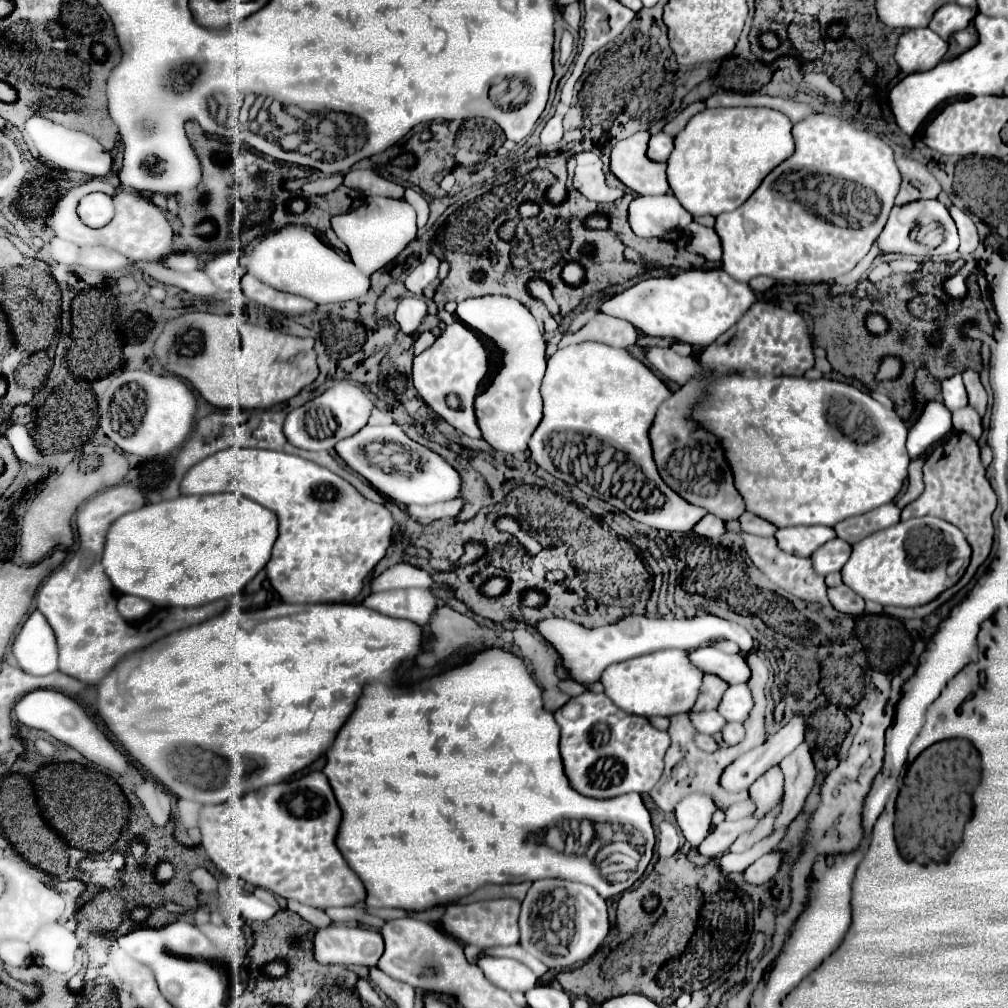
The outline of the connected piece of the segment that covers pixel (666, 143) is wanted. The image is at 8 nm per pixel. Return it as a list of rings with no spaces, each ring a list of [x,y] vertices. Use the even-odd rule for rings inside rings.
[[[660,131],[660,133],[652,135],[652,139],[650,139],[648,157],[654,159],[654,161],[666,161],[668,155],[672,153],[672,149],[674,149],[674,137]]]

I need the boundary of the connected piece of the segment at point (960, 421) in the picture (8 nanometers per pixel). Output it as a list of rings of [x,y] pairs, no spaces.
[[[966,405],[966,407],[962,407],[962,409],[958,409],[958,411],[952,413],[952,427],[954,427],[956,433],[968,433],[976,441],[982,435],[980,417],[978,417],[978,413],[970,405]]]

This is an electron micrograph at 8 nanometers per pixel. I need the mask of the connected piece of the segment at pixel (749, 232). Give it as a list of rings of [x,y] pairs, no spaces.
[[[818,113],[796,123],[792,135],[796,141],[794,155],[762,181],[746,205],[716,217],[714,229],[724,249],[722,269],[736,281],[748,283],[752,277],[766,275],[776,281],[832,283],[836,277],[852,271],[870,251],[894,207],[900,173],[892,147],[876,133],[860,131],[840,117]]]

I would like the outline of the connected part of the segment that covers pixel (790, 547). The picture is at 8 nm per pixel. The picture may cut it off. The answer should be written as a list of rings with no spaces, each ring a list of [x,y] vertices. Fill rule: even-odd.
[[[798,525],[798,527],[778,529],[776,539],[780,549],[784,549],[786,553],[792,553],[798,557],[810,557],[820,545],[828,543],[830,539],[836,539],[836,533],[832,527]]]

